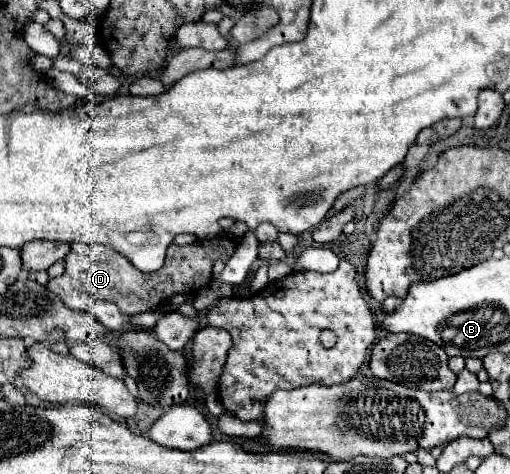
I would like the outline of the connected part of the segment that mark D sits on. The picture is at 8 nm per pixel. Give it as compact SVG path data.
M217 239L211 241L195 241L193 245L179 247L171 243L167 247L167 257L163 269L155 273L141 273L135 269L123 255L107 249L105 245L87 245L87 243L73 243L69 255L65 257L65 273L57 279L49 279L47 289L61 297L61 301L70 309L86 311L93 301L113 301L125 315L135 315L149 311L173 295L179 293L193 293L205 287L211 281L211 269L215 261L227 261L233 253L229 243L219 243Z

